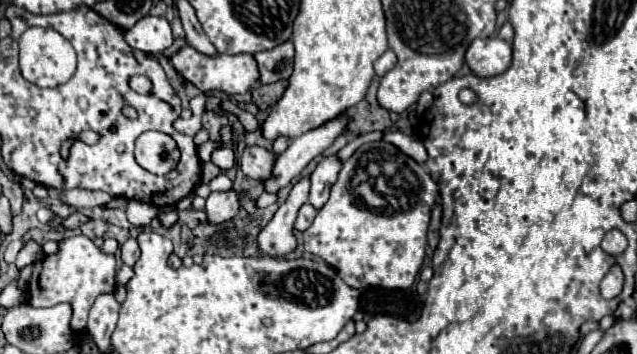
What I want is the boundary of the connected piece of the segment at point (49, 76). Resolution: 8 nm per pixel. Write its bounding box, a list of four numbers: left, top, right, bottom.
[20,41,76,87]

